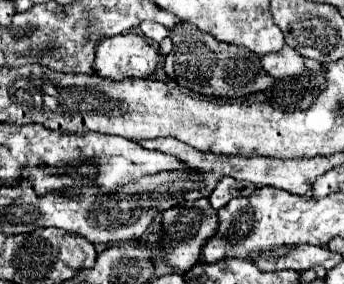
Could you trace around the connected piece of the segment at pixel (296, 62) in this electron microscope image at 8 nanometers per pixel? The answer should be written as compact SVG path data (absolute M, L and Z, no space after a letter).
M285 45L281 51L267 53L265 57L261 57L261 65L275 79L297 77L303 71L303 57L289 45Z

